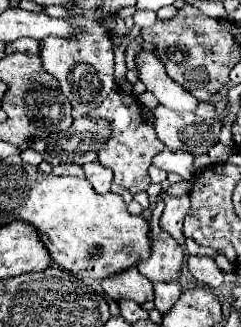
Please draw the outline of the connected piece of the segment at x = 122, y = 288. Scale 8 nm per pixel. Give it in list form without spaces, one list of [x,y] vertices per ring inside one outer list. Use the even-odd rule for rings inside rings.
[[[129,267],[125,271],[115,273],[113,277],[103,279],[101,287],[115,301],[133,299],[139,305],[145,303],[145,301],[153,301],[153,285],[149,283],[147,277],[143,277],[137,271],[137,267]]]

